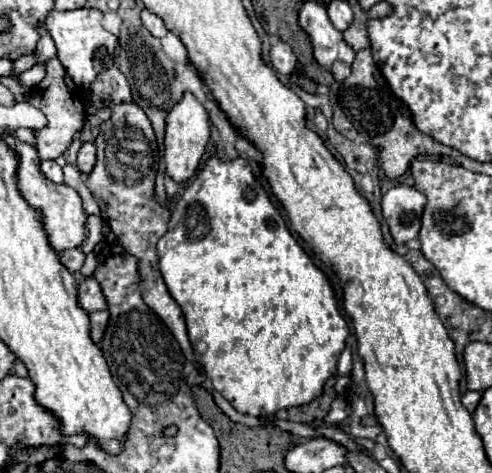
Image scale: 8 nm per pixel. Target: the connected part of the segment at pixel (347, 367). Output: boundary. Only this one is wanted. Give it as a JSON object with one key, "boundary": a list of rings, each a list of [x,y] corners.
{"boundary":[[[346,345],[345,349],[339,356],[339,360],[337,362],[337,372],[336,376],[344,376],[351,372],[352,369],[352,352],[351,347]]]}

